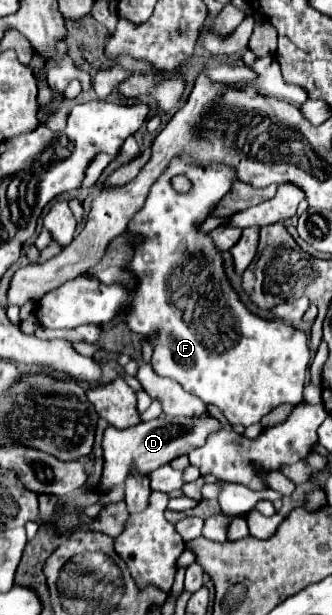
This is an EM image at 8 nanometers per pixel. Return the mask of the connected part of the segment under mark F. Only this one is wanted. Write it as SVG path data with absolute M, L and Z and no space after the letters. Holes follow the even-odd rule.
M183 154L175 156L161 178L151 186L145 206L129 222L125 236L133 246L133 256L127 264L127 270L137 276L135 286L123 284L97 284L83 276L55 288L39 300L37 320L47 328L75 328L81 324L105 326L125 310L125 324L135 334L155 336L151 366L159 376L173 378L187 392L203 400L205 404L217 406L229 424L251 426L261 422L279 404L299 404L303 398L303 384L307 378L307 368L311 352L307 346L307 334L301 328L295 328L289 322L263 320L251 314L241 302L223 270L223 254L213 244L213 240L199 230L217 202L231 190L231 184L237 180L237 174L227 164L197 164L193 156ZM173 176L187 176L191 180L191 190L187 194L177 194L171 188Z

